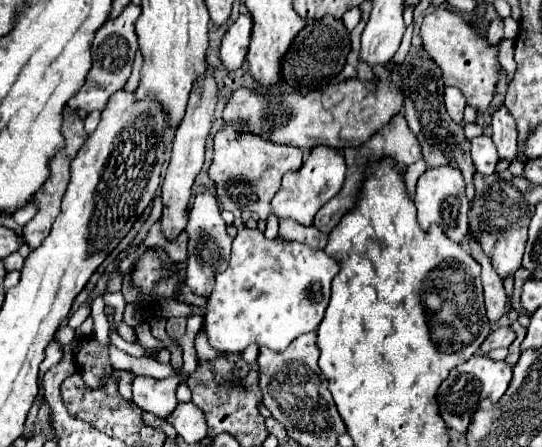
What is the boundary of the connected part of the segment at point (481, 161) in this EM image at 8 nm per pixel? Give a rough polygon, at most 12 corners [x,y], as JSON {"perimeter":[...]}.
{"perimeter":[[490,136],[470,140],[476,172],[492,174],[498,152]]}

